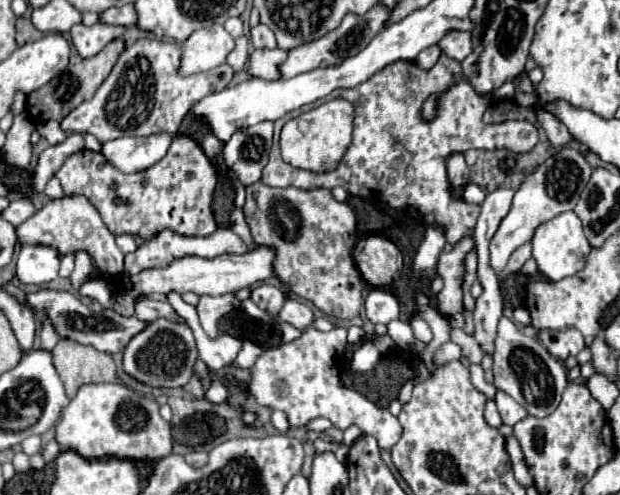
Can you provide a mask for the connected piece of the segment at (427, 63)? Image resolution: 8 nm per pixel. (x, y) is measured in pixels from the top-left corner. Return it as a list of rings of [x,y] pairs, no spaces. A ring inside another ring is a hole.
[[[433,45],[433,47],[427,47],[425,51],[421,51],[415,61],[417,61],[417,65],[419,65],[421,69],[431,69],[431,67],[437,63],[439,55],[441,55],[441,49],[439,49],[437,45]]]

